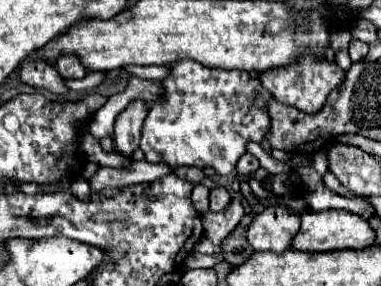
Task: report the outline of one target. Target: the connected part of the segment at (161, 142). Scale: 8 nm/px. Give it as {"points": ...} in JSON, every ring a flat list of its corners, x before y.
{"points":[[183,59,181,63,169,65,169,75,161,81,161,87,163,97,151,105,141,137,141,151,149,163,165,163,171,169,213,167,219,175,229,175,235,171,239,157,247,151,247,143,261,143,269,133,271,117,267,103,273,99,273,95,261,87,259,79,245,71,223,71,205,67,193,59]]}

